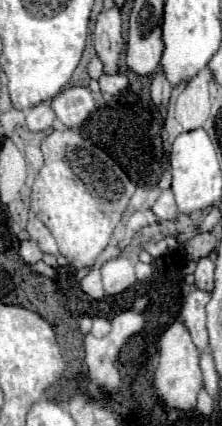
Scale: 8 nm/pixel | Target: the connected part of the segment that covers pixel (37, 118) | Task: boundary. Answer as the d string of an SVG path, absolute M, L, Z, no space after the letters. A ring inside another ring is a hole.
M47 103L35 105L27 111L27 127L31 131L45 131L53 125L53 121L55 121L55 113Z

